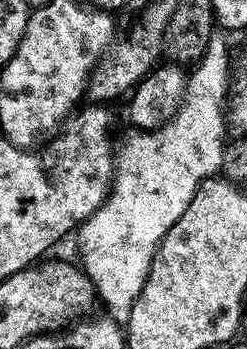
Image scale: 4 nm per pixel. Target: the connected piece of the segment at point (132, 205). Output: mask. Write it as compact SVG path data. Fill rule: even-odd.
M222 34L215 36L208 42L208 50L202 56L201 60L193 67L186 81L186 93L182 99L182 105L176 110L176 114L171 120L167 120L165 124L159 124L158 127L149 130L138 130L133 134L134 137L127 142L126 145L119 147L116 152L114 162L114 183L110 185L110 193L106 195L106 201L99 206L86 219L84 223L77 229L76 237L78 236L78 252L82 255L80 259L80 267L86 276L94 281L94 291L97 299L106 303L104 308L105 315L110 319L115 320L119 326L125 326L130 317L132 306L136 302L136 298L140 294L140 290L144 290L144 282L150 273L150 267L154 265L154 255L160 246L160 242L164 238L164 234L168 234L168 230L172 230L172 226L176 226L176 222L180 218L180 214L184 214L184 210L188 210L188 206L192 202L192 194L196 194L196 190L200 186L200 182L207 180L209 176L219 175L222 167L222 159L224 158L224 150L228 143L228 135L226 136L226 120L228 124L228 100L226 104L226 95L230 92L230 48L226 45L226 40Z

